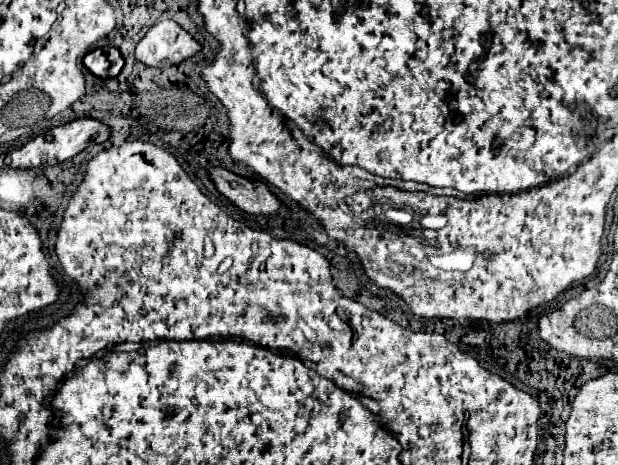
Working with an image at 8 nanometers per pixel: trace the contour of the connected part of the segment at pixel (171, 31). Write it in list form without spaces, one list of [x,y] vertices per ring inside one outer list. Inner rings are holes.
[[[173,19],[155,23],[135,47],[135,59],[147,67],[167,69],[197,55],[201,45]]]

